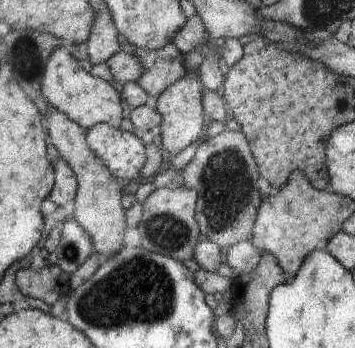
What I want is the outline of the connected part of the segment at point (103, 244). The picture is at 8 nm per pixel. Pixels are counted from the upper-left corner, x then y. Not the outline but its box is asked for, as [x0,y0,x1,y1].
[46,106,128,261]

